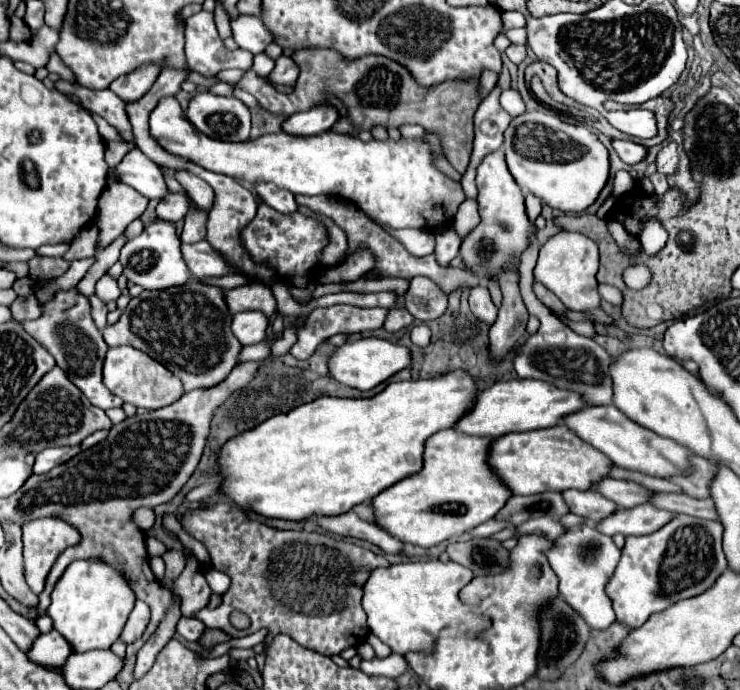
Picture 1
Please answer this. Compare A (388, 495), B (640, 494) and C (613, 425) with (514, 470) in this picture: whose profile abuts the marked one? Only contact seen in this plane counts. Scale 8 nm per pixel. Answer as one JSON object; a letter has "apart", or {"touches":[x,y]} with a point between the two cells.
{"A":{"touches":[493,471]},"B":{"touches":[597,481]},"C":{"touches":[587,442]}}

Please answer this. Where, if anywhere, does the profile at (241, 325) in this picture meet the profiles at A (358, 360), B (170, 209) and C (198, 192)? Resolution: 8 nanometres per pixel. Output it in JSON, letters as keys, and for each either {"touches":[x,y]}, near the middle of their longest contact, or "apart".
{"A":"apart","B":"apart","C":"apart"}

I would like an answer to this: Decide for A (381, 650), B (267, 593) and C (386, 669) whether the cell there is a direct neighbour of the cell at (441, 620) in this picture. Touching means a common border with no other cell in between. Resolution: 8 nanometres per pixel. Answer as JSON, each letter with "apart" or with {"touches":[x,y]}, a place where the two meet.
{"A":{"touches":[382,641]},"B":{"touches":[363,593]},"C":{"touches":[398,654]}}

